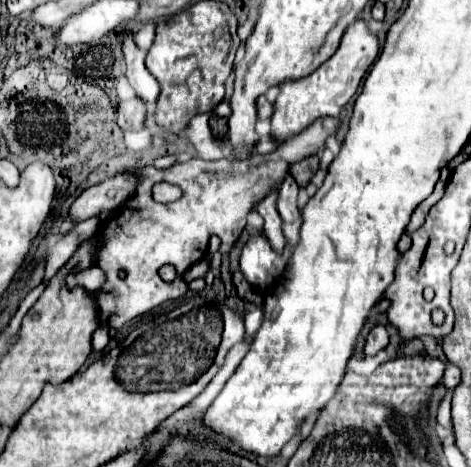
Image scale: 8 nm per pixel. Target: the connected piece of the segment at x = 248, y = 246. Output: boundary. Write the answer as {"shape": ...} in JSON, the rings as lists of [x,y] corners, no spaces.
{"shape":[[[263,234],[249,236],[249,240],[241,250],[241,260],[239,260],[241,272],[247,278],[247,282],[257,288],[273,286],[273,282],[281,278],[291,258],[293,246],[295,242],[287,244],[283,252],[275,252]]]}

